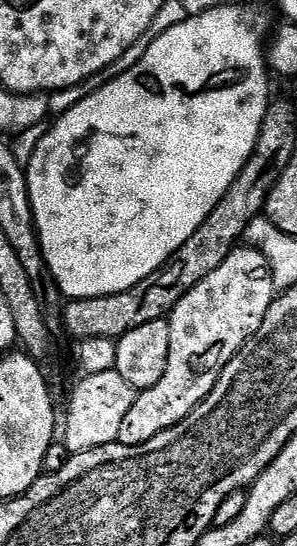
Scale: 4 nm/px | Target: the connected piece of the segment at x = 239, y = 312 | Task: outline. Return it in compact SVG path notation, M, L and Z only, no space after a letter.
M239 245L230 252L224 265L220 265L220 269L204 277L200 285L192 288L175 305L174 310L168 316L170 353L164 377L135 398L132 409L128 409L128 417L124 417L124 425L120 425L117 442L124 444L125 447L145 448L157 440L161 431L169 431L172 427L185 424L199 410L197 407L213 393L214 386L217 385L218 378L222 375L222 370L237 357L238 350L246 342L249 344L261 332L264 321L268 317L268 311L274 304L276 298L274 279L270 276L266 264L268 264L268 259L259 248L257 251L254 247Z

